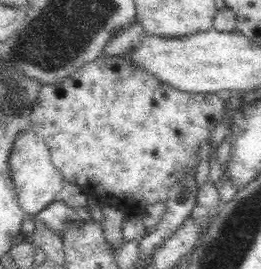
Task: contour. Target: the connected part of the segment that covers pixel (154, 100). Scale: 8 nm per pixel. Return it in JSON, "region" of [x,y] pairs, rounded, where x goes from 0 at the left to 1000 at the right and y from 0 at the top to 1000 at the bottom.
{"region":[[[398,204],[372,216],[368,227],[345,230],[322,249],[261,283],[241,305],[218,312],[157,320],[146,335],[146,364],[130,372],[130,387],[107,409],[107,454],[115,476],[138,491],[172,524],[188,572],[195,576],[199,602],[215,625],[238,643],[245,677],[261,673],[276,684],[307,691],[314,714],[337,736],[368,747],[383,770],[429,766],[441,781],[483,792],[490,803],[540,807],[552,796],[552,770],[559,762],[590,762],[598,755],[628,755],[644,736],[640,721],[651,695],[720,632],[736,621],[759,617],[762,584],[759,558],[766,535],[793,524],[808,494],[828,480],[831,465],[851,454],[854,428],[866,416],[866,387],[831,353],[801,346],[697,346],[628,309],[605,309],[590,286],[552,279],[544,264],[521,264],[506,242],[490,242],[483,227],[467,227],[448,208]]]}

